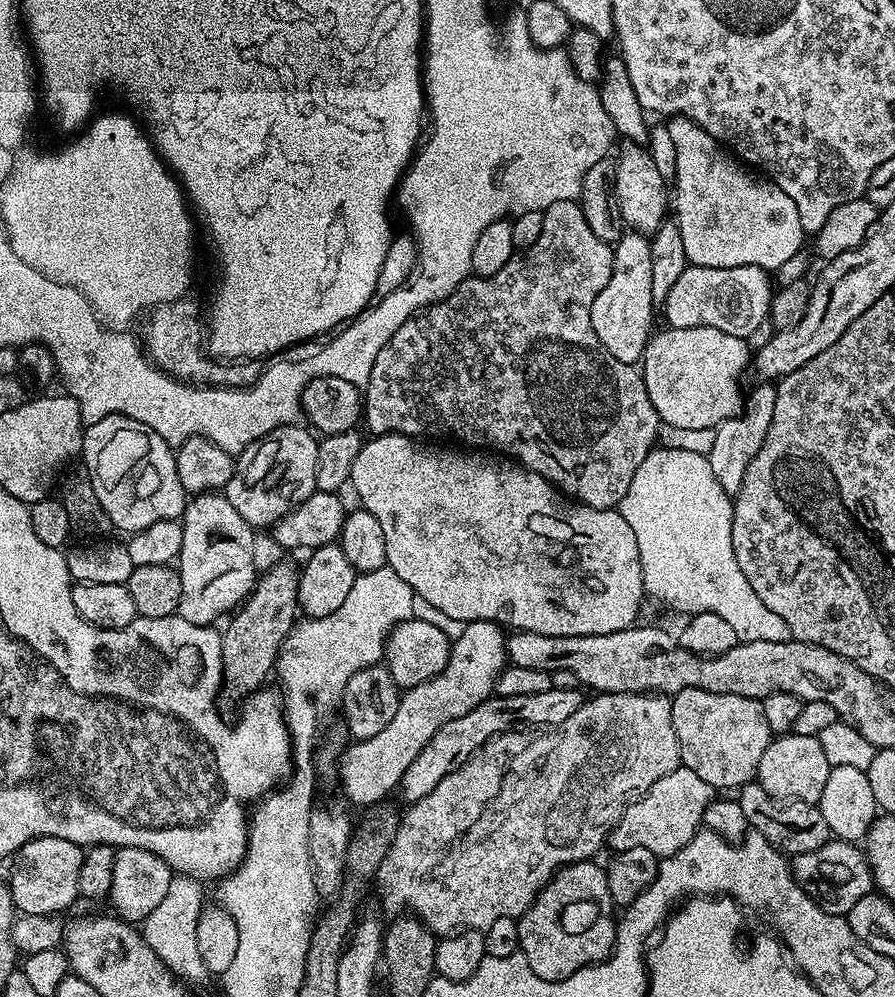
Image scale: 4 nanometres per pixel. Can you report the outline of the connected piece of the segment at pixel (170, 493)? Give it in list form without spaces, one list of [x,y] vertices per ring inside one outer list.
[[[107,416],[98,422],[87,425],[84,430],[84,447],[82,449],[83,467],[102,502],[102,510],[112,520],[113,529],[121,528],[125,534],[141,532],[146,526],[163,520],[180,520],[184,514],[186,493],[182,482],[178,482],[178,466],[173,445],[167,444],[154,430],[142,422],[131,420],[128,416]]]

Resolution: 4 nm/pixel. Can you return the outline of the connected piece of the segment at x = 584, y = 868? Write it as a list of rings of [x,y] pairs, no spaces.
[[[580,860],[577,864],[565,864],[544,889],[536,895],[536,901],[518,920],[518,948],[530,962],[530,970],[543,980],[565,980],[579,968],[593,962],[608,959],[616,944],[617,917],[612,916],[614,905],[608,889],[608,873],[592,860]]]

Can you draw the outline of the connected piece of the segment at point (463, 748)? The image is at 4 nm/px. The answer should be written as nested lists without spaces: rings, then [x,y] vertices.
[[[579,687],[574,689],[551,688],[545,693],[528,695],[493,695],[484,703],[470,710],[469,713],[453,721],[446,722],[430,741],[423,747],[418,758],[410,764],[409,769],[400,780],[399,795],[402,794],[405,803],[416,803],[430,794],[434,786],[446,776],[458,769],[478,749],[485,747],[490,741],[501,736],[512,734],[521,730],[533,728],[556,727],[566,722],[571,714],[576,714],[586,703],[586,694]]]

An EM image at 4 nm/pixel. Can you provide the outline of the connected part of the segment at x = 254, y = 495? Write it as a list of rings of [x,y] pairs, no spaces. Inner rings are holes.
[[[285,424],[282,428],[275,428],[270,434],[243,448],[235,457],[232,477],[228,485],[222,489],[222,494],[228,499],[230,506],[234,506],[234,510],[238,510],[242,518],[246,518],[246,522],[254,530],[271,529],[272,525],[278,523],[286,514],[293,512],[317,491],[315,466],[318,465],[318,440],[307,427],[304,427],[305,429],[300,427],[296,424]]]

